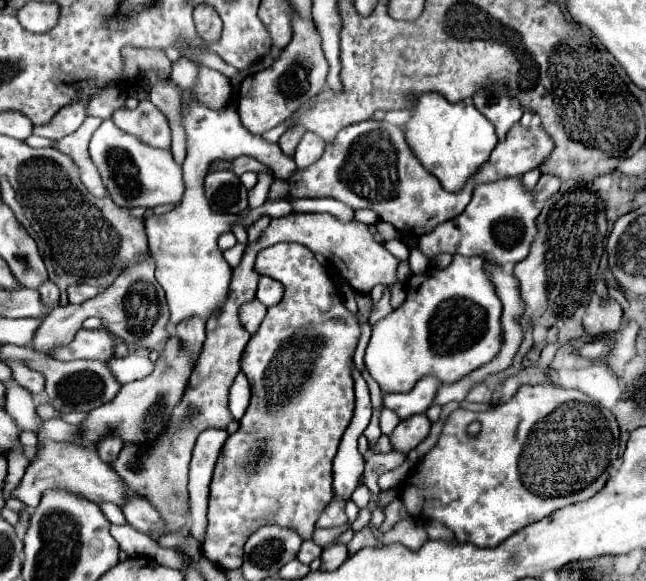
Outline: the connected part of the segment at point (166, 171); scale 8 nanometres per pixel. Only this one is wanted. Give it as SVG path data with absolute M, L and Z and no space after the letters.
M104 120L90 140L90 158L96 164L108 196L122 208L154 208L162 204L176 204L184 194L182 166L174 162L170 150L152 148L136 136L122 132L112 120Z

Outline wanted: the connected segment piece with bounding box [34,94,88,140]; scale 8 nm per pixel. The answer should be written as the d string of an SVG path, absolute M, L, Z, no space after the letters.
M82 94L78 102L64 106L48 124L34 126L34 134L50 138L50 140L60 140L72 134L86 118L86 104L88 104L88 98Z

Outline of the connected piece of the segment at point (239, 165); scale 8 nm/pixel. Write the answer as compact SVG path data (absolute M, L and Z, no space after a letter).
M240 156L240 158L236 158L236 160L232 162L232 170L234 170L236 176L242 176L242 174L248 172L248 170L256 170L256 172L268 172L268 174L272 174L272 170L270 170L266 164L258 164L258 160L248 158L248 156Z

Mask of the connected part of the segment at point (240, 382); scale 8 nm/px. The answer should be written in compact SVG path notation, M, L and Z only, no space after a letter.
M242 372L236 376L232 388L230 388L230 412L236 420L240 420L250 404L250 384Z

